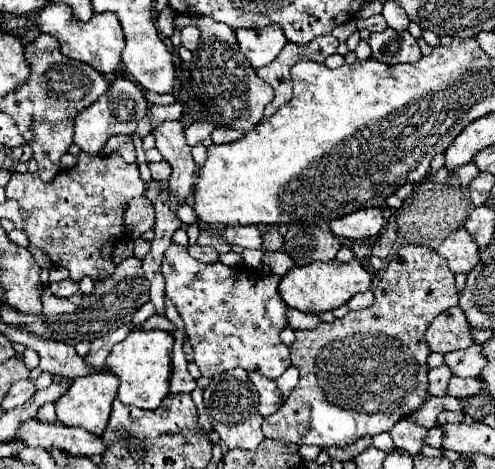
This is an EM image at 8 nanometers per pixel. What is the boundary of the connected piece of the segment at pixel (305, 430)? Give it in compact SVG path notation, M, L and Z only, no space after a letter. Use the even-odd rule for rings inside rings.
M406 245L406 247L400 247L394 257L388 261L386 269L382 271L382 279L378 283L378 287L374 289L374 303L368 307L368 309L362 309L362 311L350 311L346 317L342 319L334 319L334 323L320 323L316 329L304 329L304 331L296 331L296 339L294 343L290 345L290 359L292 359L292 365L298 367L300 371L300 383L296 385L296 389L290 393L290 397L286 399L286 403L272 415L268 415L262 423L262 431L266 437L270 439L280 439L280 441L288 441L288 443L298 443L298 445L318 445L318 447L344 447L360 437L374 437L378 433L384 433L384 431L390 431L402 417L406 417L408 413L416 411L422 401L428 397L428 367L426 367L426 357L430 353L428 345L426 345L426 339L424 339L424 333L428 329L428 325L432 323L432 319L444 311L448 311L450 307L456 307L458 305L458 289L454 285L454 275L450 273L444 257L440 257L434 249L426 247L426 245Z

